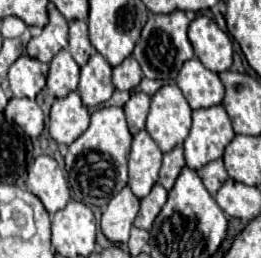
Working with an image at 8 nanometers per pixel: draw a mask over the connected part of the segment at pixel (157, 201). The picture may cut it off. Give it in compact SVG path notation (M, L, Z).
M155 184L153 190L145 198L141 198L141 208L139 208L137 218L135 218L133 224L137 228L149 230L151 224L153 224L153 220L157 218L159 210L163 208L165 202L167 202L167 190L163 186L159 186L159 184Z

